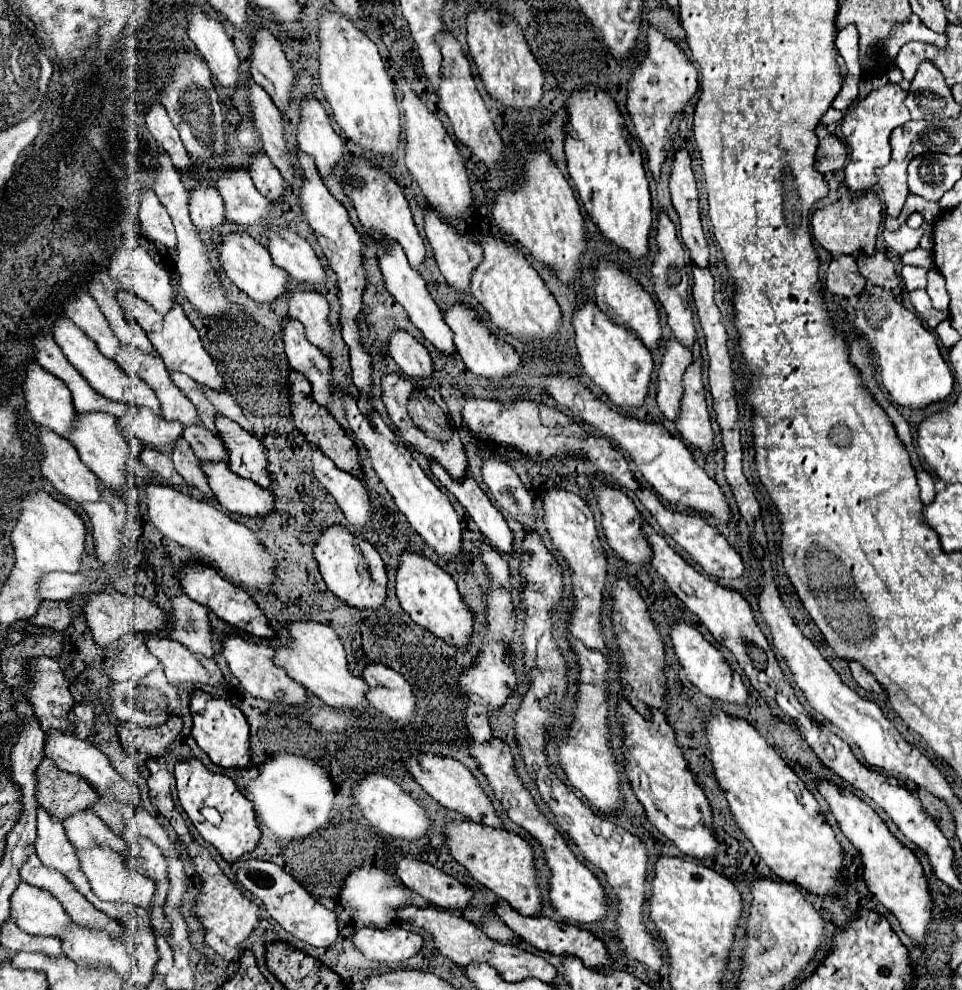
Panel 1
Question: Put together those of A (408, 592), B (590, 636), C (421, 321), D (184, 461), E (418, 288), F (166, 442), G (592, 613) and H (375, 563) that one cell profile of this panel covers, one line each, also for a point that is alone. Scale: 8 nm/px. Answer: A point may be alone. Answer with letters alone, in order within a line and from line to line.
A
B G
C E
D
F
H

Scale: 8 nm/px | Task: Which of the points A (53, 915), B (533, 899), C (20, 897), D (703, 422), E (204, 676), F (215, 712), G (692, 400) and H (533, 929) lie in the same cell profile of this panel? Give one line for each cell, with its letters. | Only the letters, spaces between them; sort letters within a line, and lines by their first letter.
A C
B
D G
E
F
H

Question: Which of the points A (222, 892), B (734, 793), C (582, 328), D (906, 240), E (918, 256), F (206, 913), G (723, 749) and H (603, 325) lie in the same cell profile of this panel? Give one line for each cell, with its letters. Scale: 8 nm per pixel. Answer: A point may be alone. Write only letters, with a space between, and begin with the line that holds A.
A F
B G
C H
D
E

